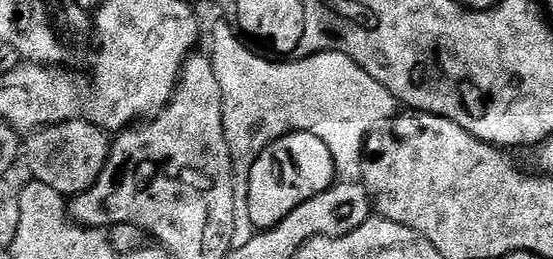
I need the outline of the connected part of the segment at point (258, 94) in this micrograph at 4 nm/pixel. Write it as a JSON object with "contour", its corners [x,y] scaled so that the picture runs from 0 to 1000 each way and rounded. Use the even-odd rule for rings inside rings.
{"contour":[[[394,69],[380,124],[376,212],[387,259],[391,317],[398,317],[405,533],[412,548],[412,579],[423,629],[423,761],[434,795],[448,780],[448,703],[463,610],[470,610],[474,583],[494,541],[524,510],[571,517],[571,533],[579,533],[579,548],[586,548],[586,564],[600,579],[606,668],[626,703],[653,699],[658,606],[664,598],[662,537],[667,533],[669,506],[687,490],[691,475],[696,483],[711,467],[723,417],[720,386],[700,340],[687,332],[687,317],[673,301],[673,286],[660,278],[620,201],[573,201],[568,216],[555,216],[552,232],[523,239],[465,216],[447,170],[438,166],[438,143],[423,120],[423,104],[401,69]]]}

